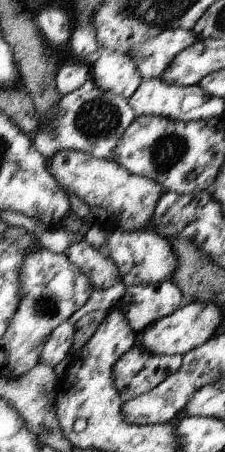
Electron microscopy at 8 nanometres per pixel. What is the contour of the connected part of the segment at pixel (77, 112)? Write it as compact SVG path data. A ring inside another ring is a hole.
M90 80L84 86L62 97L52 117L53 138L42 134L33 139L36 149L47 159L60 150L84 152L95 158L114 160L114 150L126 128L136 119L128 100L121 95L97 88Z

